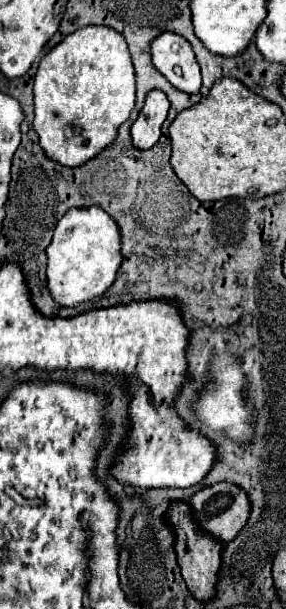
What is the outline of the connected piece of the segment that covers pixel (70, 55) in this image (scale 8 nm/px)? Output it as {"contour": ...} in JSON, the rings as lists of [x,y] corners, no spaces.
{"contour":[[[85,27],[67,35],[39,63],[35,119],[41,149],[65,167],[81,167],[109,147],[135,107],[135,71],[127,43],[111,27]]]}

